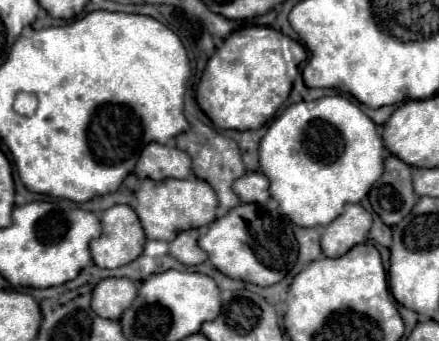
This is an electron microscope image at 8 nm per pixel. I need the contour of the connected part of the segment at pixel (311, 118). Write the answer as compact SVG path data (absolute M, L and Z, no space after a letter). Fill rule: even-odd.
M327 95L311 103L301 101L289 105L259 141L259 165L261 173L269 177L269 193L279 203L281 213L299 227L325 227L343 213L343 205L359 203L367 197L371 185L383 173L385 155L387 151L377 133L377 125L345 95Z

